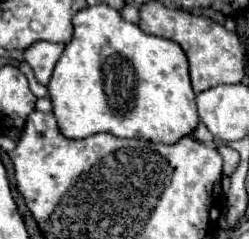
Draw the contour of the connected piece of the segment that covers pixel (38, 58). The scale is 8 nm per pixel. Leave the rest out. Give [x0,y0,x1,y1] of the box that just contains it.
[24,42,64,84]

